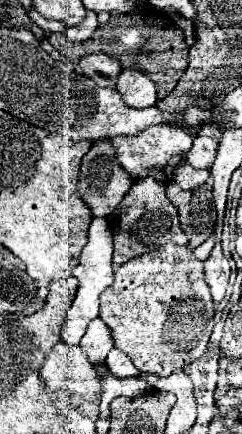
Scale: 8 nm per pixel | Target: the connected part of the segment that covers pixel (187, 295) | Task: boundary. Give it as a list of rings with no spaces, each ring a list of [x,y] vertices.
[[[171,243],[163,245],[159,251],[127,261],[123,267],[119,267],[119,271],[115,271],[113,285],[101,295],[99,317],[111,329],[115,347],[121,349],[139,371],[169,377],[175,369],[193,363],[205,353],[209,335],[213,331],[213,299],[203,279],[203,263],[195,259],[191,249]]]

